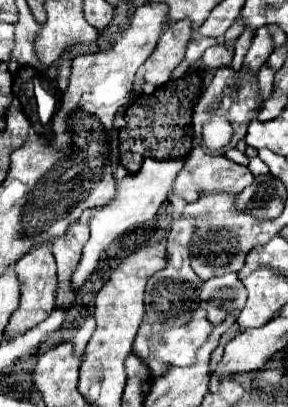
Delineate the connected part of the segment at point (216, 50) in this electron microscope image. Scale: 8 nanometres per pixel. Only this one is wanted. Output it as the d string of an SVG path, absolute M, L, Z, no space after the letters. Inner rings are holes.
M220 42L220 44L216 44L216 46L210 46L210 48L204 52L202 60L204 60L204 64L206 64L210 70L216 72L220 66L230 64L232 56L234 56L234 50L228 48L224 42Z

